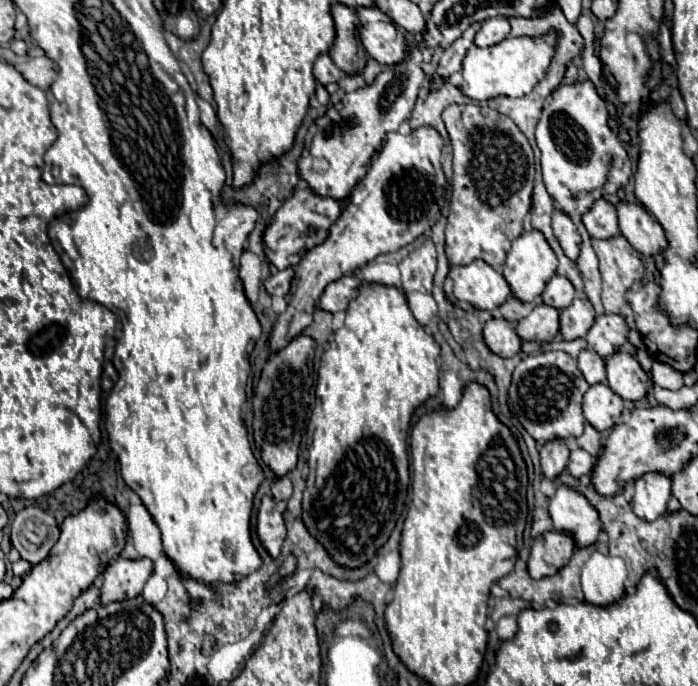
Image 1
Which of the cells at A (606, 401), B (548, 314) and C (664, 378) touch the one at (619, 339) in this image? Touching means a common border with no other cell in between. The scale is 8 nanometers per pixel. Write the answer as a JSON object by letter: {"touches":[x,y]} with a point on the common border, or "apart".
{"A":"apart","B":"apart","C":"apart"}

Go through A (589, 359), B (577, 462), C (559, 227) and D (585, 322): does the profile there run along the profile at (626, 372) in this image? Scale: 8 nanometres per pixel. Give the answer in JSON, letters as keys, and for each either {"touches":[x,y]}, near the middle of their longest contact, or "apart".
{"A":{"touches":[606,370]},"B":"apart","C":"apart","D":"apart"}

